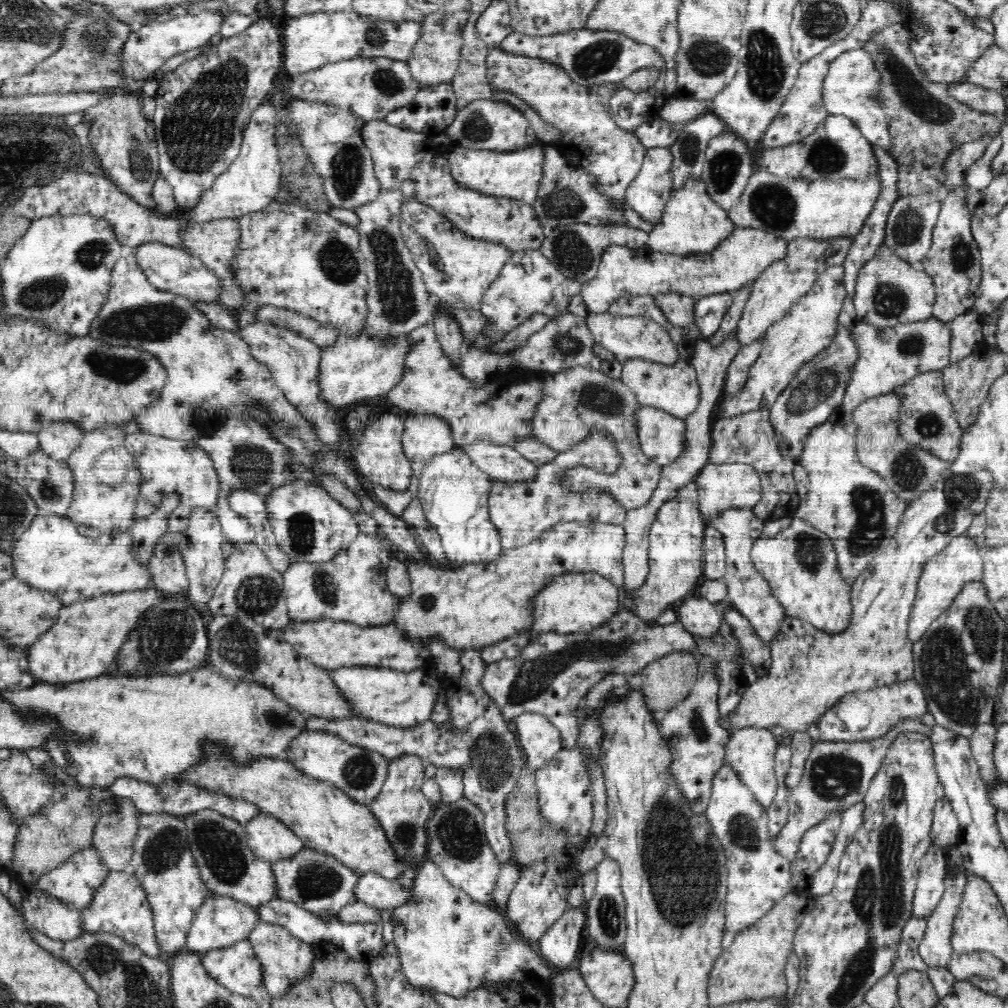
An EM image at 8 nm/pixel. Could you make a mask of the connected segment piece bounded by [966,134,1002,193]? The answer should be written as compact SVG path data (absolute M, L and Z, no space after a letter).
M999 134L994 135L987 143L984 155L968 168L966 181L970 193L986 190L993 182L995 174L992 173L992 160L996 158L1001 144L1002 137Z

